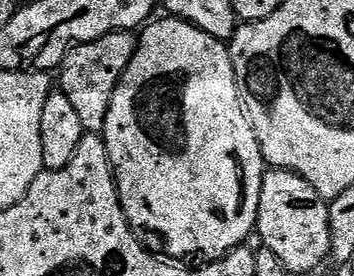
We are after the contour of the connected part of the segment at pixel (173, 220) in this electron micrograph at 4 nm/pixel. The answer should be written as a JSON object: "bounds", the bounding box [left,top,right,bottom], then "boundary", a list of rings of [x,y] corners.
{"bounds":[104,16,268,259],"boundary":[[[167,16],[165,20],[151,20],[141,30],[142,37],[140,33],[132,59],[112,95],[112,103],[106,116],[104,140],[108,147],[110,166],[114,169],[114,181],[118,184],[118,198],[122,204],[126,222],[139,234],[150,233],[144,237],[145,244],[155,247],[154,245],[158,245],[162,241],[163,247],[166,248],[165,256],[170,259],[182,259],[178,257],[217,259],[231,253],[233,249],[245,246],[248,233],[256,229],[262,177],[268,171],[268,166],[265,159],[262,158],[262,148],[256,139],[254,128],[250,125],[250,118],[247,117],[246,110],[242,107],[242,96],[238,94],[238,84],[229,48],[223,42],[212,39],[212,35],[204,35],[204,31],[192,27],[187,21],[179,21],[178,18],[171,16]]]}

